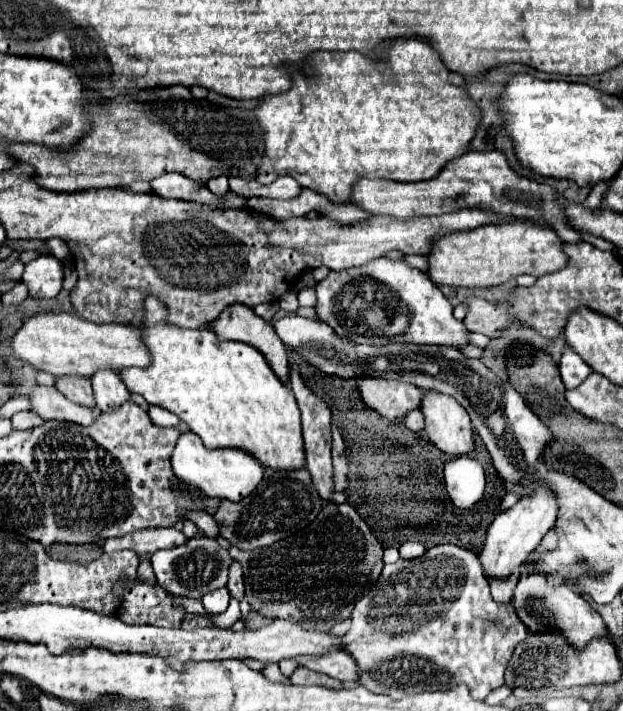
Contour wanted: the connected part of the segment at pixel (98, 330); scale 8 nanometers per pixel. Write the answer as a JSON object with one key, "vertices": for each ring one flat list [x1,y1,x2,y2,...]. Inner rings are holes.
{"vertices":[[38,311,30,315,10,339,10,349,20,361,52,375,92,377,98,369,118,371,124,367,146,367,150,363,140,333,132,325,98,325,66,311]]}

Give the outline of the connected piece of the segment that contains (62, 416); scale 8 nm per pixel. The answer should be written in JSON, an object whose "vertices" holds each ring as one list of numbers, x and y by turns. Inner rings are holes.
{"vertices":[[32,385,30,393,24,393,30,399,30,411,40,415,42,419,60,419,60,421,72,421,78,425,92,425,92,421,98,417,98,409,88,409,86,405,76,405,74,401,68,401,64,395,58,393,56,387,46,385]]}

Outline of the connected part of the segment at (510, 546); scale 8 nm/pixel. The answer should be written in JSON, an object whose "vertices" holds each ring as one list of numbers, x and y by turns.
{"vertices":[[542,481,536,483,532,495,522,497,514,507,502,511,490,525,488,535,486,535,486,543,478,555,482,567,484,567,484,575,492,575,492,577,508,577,512,573,512,569,516,569,518,565,522,565,528,557,530,551,536,549,536,545,540,543,540,539,544,537,544,533,548,529,554,527,558,517,558,497,556,491,550,489,548,485,544,485]]}

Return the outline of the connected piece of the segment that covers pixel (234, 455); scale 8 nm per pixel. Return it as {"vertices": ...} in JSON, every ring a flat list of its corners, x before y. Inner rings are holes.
{"vertices":[[186,431,178,437,174,453,172,453,172,469,176,477,200,491,204,491,208,497,218,497,218,499,230,499,230,501,240,501,252,489,260,483,264,477,264,467,256,463,256,457,252,457,248,451,240,449,206,449,200,441,198,435,192,431]]}

